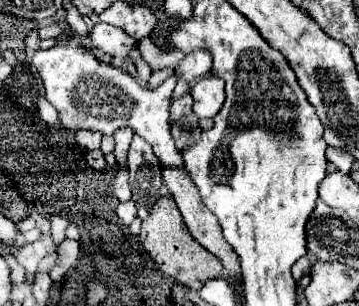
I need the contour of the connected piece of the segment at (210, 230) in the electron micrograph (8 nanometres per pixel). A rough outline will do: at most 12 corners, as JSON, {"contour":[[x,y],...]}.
{"contour":[[161,164],[191,236],[239,278],[239,258],[223,238],[187,170]]}

